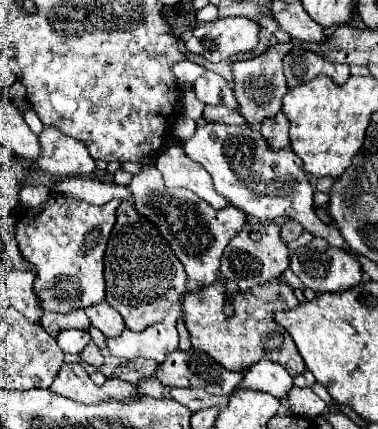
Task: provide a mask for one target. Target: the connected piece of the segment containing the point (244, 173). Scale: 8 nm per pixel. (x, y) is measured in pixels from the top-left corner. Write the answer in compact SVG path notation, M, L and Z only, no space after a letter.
M205 124L203 128L197 128L191 138L183 140L183 152L211 174L217 192L229 196L231 204L241 212L273 222L293 218L313 236L327 240L335 248L345 248L345 240L337 238L339 230L323 224L315 214L313 188L307 182L301 160L293 156L289 146L283 148L283 152L269 152L269 148L265 148L265 140L261 140L261 132L249 128L247 124Z

